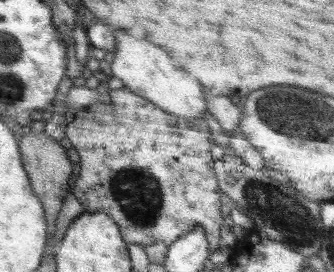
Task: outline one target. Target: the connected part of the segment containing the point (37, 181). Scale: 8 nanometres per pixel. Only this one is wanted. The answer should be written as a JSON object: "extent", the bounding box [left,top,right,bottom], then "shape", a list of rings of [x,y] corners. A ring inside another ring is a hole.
{"extent":[20,129,73,234],"shape":[[[29,129],[21,138],[20,145],[33,191],[40,197],[47,213],[48,234],[53,234],[56,219],[59,218],[61,207],[64,204],[64,196],[67,190],[71,190],[69,176],[73,172],[73,164],[67,158],[65,148],[61,148],[55,139],[48,136],[47,132],[33,133]]]}

